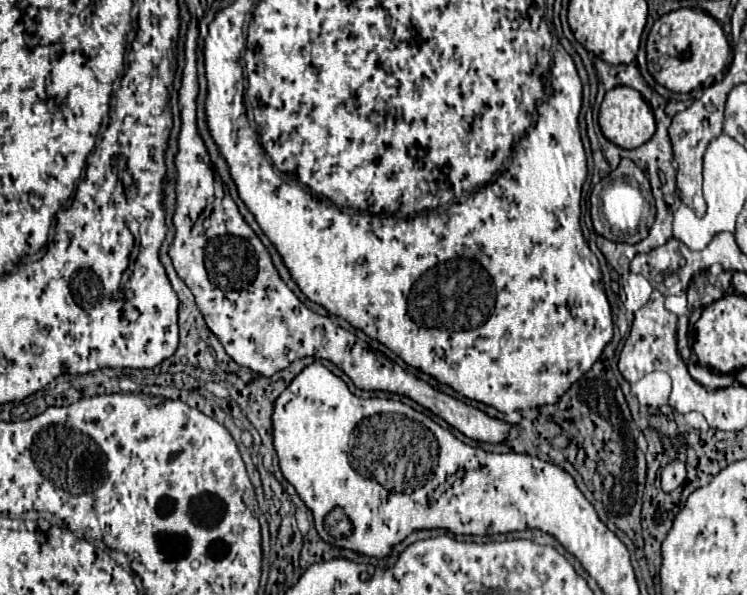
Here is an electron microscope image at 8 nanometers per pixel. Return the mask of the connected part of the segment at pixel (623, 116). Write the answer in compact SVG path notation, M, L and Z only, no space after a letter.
M616 86L606 92L602 106L600 106L600 116L598 124L602 134L616 146L620 148L638 148L644 142L648 142L654 132L656 132L656 122L654 122L654 112L648 106L648 102L638 94L638 90L630 90L630 86Z

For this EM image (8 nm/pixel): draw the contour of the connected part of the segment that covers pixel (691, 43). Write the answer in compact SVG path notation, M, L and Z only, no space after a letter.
M678 8L658 18L646 40L648 72L672 92L692 92L720 78L730 62L730 42L716 18L702 10Z

